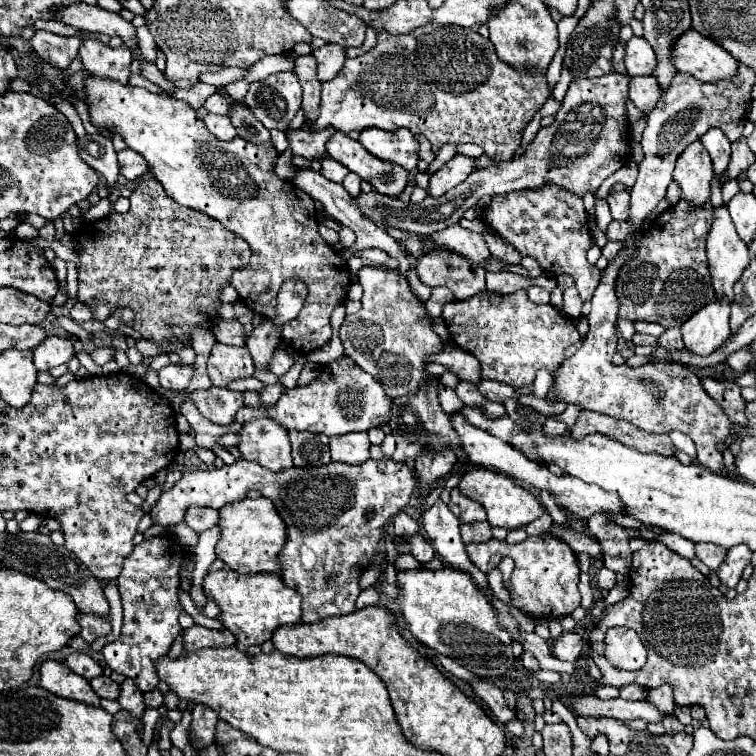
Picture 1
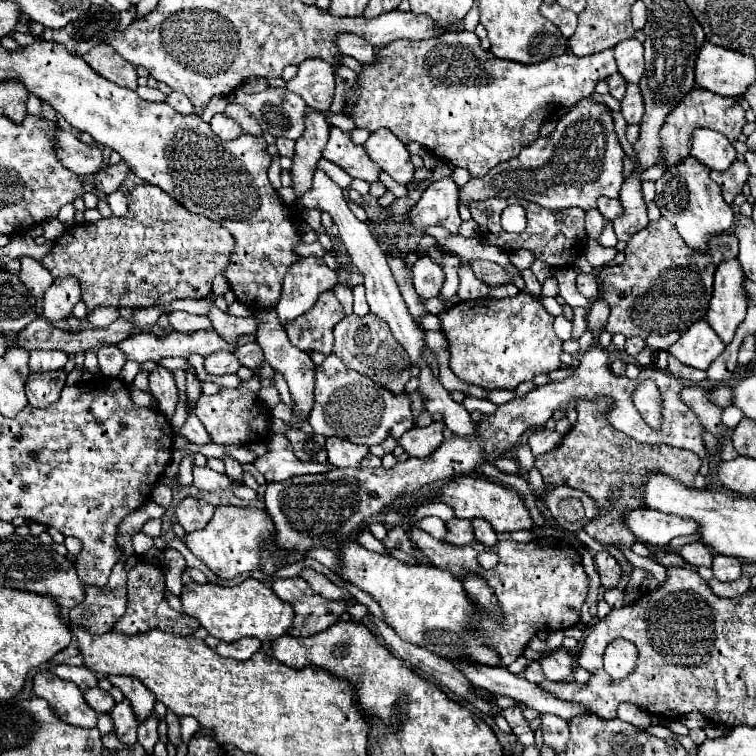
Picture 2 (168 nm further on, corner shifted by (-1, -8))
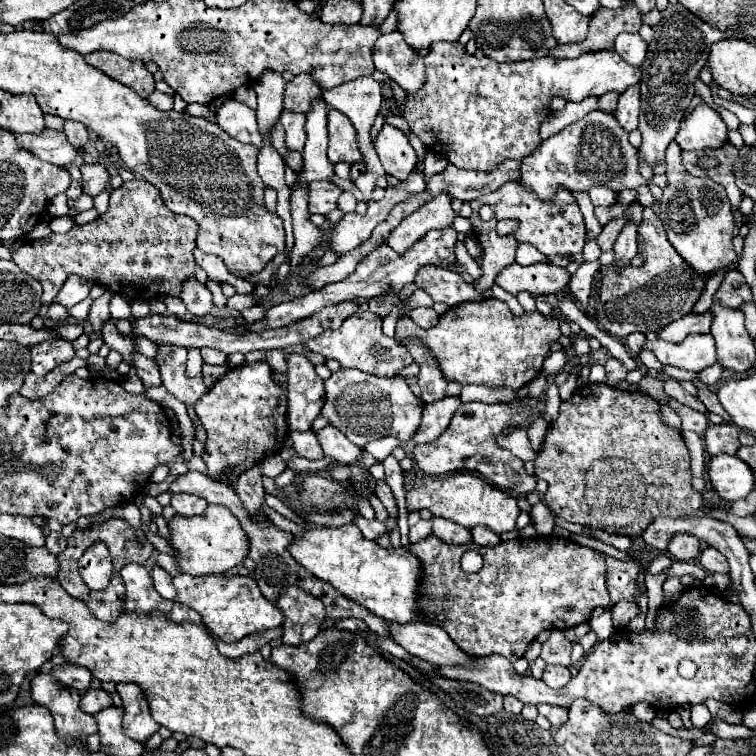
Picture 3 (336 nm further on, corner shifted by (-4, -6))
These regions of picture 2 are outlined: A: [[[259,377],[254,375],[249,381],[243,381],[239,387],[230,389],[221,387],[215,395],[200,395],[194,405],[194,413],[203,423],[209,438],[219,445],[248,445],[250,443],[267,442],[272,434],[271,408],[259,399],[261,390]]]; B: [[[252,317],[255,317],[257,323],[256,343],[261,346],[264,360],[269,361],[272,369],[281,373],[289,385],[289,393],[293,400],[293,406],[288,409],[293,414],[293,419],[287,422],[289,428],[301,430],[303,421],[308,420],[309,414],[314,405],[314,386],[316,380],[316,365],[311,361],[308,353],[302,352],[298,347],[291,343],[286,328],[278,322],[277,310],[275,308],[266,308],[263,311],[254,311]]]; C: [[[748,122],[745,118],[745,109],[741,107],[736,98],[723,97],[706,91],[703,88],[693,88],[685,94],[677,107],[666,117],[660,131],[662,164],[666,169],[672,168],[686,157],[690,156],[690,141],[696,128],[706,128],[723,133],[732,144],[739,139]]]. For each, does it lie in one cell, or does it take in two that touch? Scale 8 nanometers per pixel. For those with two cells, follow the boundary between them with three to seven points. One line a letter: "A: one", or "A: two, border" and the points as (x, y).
A: one
B: one
C: one

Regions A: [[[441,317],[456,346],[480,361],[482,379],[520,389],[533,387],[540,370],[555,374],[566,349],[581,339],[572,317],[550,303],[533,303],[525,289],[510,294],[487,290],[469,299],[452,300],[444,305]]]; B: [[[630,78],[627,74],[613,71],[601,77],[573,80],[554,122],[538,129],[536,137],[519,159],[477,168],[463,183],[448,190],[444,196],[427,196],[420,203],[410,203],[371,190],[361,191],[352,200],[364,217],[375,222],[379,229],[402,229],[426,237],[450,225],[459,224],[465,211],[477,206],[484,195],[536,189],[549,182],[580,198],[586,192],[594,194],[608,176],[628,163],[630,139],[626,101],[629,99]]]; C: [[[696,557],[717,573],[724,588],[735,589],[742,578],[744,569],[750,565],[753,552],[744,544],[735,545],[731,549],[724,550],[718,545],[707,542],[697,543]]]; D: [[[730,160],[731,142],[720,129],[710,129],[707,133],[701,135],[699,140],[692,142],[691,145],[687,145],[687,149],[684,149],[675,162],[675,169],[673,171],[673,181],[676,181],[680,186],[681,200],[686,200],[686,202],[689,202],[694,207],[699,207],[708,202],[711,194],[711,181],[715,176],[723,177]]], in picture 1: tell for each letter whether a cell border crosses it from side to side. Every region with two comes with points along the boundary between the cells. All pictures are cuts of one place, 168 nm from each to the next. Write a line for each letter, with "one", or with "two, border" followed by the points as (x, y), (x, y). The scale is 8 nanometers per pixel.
A: one
B: one
C: two, border (727, 550), (724, 554), (724, 560), (716, 570), (717, 572)
D: two, border (699, 139), (709, 155), (715, 175)

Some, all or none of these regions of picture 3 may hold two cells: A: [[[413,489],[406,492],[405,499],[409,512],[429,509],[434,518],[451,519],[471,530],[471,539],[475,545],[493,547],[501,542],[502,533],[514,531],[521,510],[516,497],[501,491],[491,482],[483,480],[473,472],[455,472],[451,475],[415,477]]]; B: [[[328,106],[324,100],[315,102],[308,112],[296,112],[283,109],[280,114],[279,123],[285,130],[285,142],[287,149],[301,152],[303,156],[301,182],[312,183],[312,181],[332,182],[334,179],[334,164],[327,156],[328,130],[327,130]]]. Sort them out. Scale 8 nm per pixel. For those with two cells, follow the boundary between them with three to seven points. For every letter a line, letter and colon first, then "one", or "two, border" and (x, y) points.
A: two, border (470, 529), (478, 524), (485, 525), (499, 535)
B: two, border (306, 112), (304, 125), (306, 137), (301, 152)

